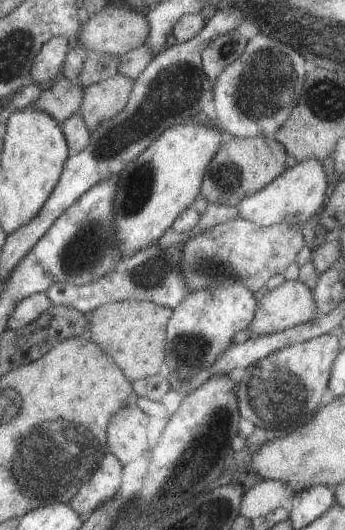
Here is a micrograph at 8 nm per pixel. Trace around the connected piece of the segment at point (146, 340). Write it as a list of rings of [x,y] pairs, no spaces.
[[[119,300],[100,305],[88,314],[88,336],[122,368],[124,376],[132,383],[158,373],[163,373],[166,354],[165,326],[173,309],[152,301]]]

